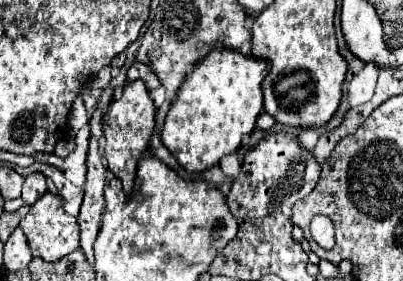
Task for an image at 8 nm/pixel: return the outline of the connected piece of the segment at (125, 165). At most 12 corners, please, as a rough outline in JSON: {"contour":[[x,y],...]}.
{"contour":[[127,83],[103,121],[107,167],[133,191],[155,129],[145,83]]}

